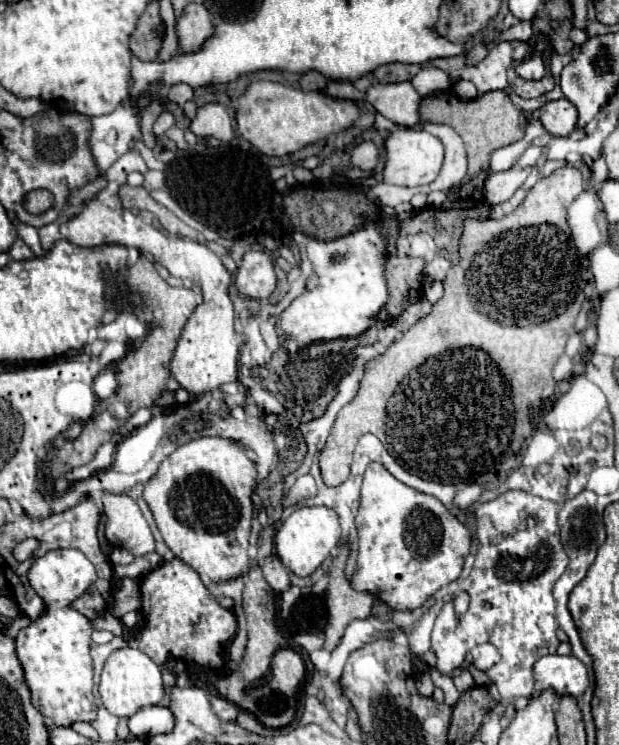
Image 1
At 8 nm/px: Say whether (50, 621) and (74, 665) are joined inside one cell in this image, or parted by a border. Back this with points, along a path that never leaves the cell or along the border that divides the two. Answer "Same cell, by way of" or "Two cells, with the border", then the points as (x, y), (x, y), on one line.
Same cell, by way of (66, 650)

